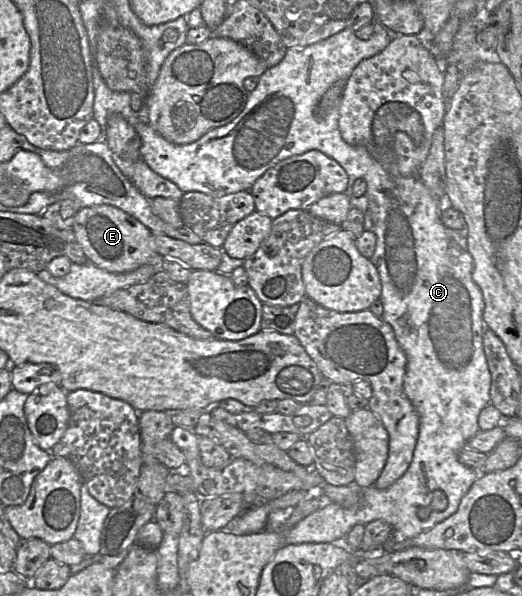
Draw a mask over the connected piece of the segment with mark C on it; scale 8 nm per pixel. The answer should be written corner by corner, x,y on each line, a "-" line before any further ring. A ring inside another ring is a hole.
374,19
374,25
375,25
375,32
372,35
372,37
367,40
358,39
355,36
355,31
353,31
350,28
346,28
336,33
335,35
325,40
319,41
317,43
314,43
314,44
311,44
305,47
300,47
300,48
288,48
281,62
267,69
258,78
258,84
256,88
252,92
249,93
245,108
234,120
232,120
230,123
224,126
209,130
202,137
200,137
198,140
192,143
183,144
183,145
178,145
178,144
174,144
174,143
167,141
165,138
163,138
159,133
157,133
152,128
152,126
148,123
148,121
142,121
140,119
140,116
138,115
138,112
134,111
130,106
130,100
131,100
132,93
111,91
110,88
104,82
98,68
93,63
93,85
94,85
93,118
99,123
102,129
102,137
100,140
106,141
105,132
106,132
108,118
112,114
120,114
129,123
133,125
133,127
135,128
140,138
141,158
146,162
146,164
155,173
157,173
163,178
168,179
174,184
176,184
183,193
196,191
196,192
204,193
206,195
210,195
212,197
223,197
223,196
237,193
240,191
250,191
254,182
257,179
259,179
268,169
272,168
279,162
289,157
300,155
310,150
320,151
321,153
335,160
345,170
345,172
348,175
348,186
344,193
348,195
349,198
353,197
352,188
353,188
353,184
355,180
361,178
365,180
367,184
367,190
366,190
365,196
368,199
368,211
366,213
370,213
370,216
373,222
372,232
376,235
375,252
369,258
369,260
376,267
378,274
379,274
380,282
381,282
381,296
379,298
379,300
383,304
383,314
381,318
383,321
388,323
393,328
395,338
406,356
406,368
405,368
405,375
404,375
404,380
403,380
403,390
406,396
408,397
408,399
410,400
410,402
412,403
413,407
416,409
418,416
419,416
418,436
417,436
415,448
413,451
412,461
409,467
407,468
405,473
398,480
396,480
392,485
390,485
388,488
379,490
375,488
374,485
372,485
369,488
361,488
355,482
352,482
351,484
346,485
346,486
334,486
330,484
323,484
323,489
322,489
323,493
327,497
329,497
333,503
327,505
326,507
320,510
317,510
311,513
307,517
300,520
293,527
289,529
285,529
285,544
331,543
338,539
345,538
356,524
366,525
369,522
378,520
378,519
385,520
386,522
388,522
393,527
393,530
395,530
395,533
398,533
398,537
413,538
419,535
420,533
431,529
434,525
445,520
446,518
451,516
453,513
455,513
456,510
458,509
461,498
467,493
471,485
480,475
478,471
461,464
458,460
459,452
466,446
468,440
474,437
476,433
479,431
478,416
481,410
484,407
486,407
488,404
490,404
490,393
489,392
490,392
490,384
491,384
491,376
490,376
490,372
488,369
488,365
487,365
487,361
486,361
486,357
485,357
484,349
483,349
483,334
485,332
483,311
484,311
485,303
484,303
483,295
482,295
480,288
476,285
476,283
474,282
472,278
473,258
468,250
467,238
462,237
458,233
457,230
447,228
442,224
440,220
440,216
443,210
443,204
440,202
439,199
437,199
429,191
429,189
424,185
424,183
422,182
419,176
406,176
406,177
392,176
381,167
381,165
370,155
370,153
364,147
349,145
343,140
340,134
339,124
338,124
339,109
337,108
332,109
331,113
326,118
317,118
315,115
316,106
318,105
319,101
321,100
325,92
333,84
335,84
336,82
344,82
344,86
345,86
346,81
350,77
352,71
362,60
370,58
380,53
392,41
393,34
385,26
383,26
376,19
-
435,490
441,490
445,494
447,501
448,501
446,508
443,510
439,510
439,511
431,510
427,519
425,520
419,519
417,515
418,511
422,508
427,508
430,506
430,503
433,498
433,492

